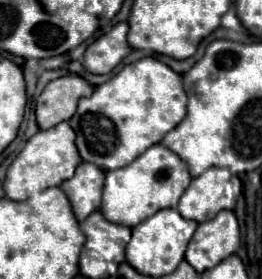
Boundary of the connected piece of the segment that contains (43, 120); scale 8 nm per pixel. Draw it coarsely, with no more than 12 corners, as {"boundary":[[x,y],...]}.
{"boundary":[[78,74],[52,80],[36,100],[48,130],[76,112],[94,88]]}

